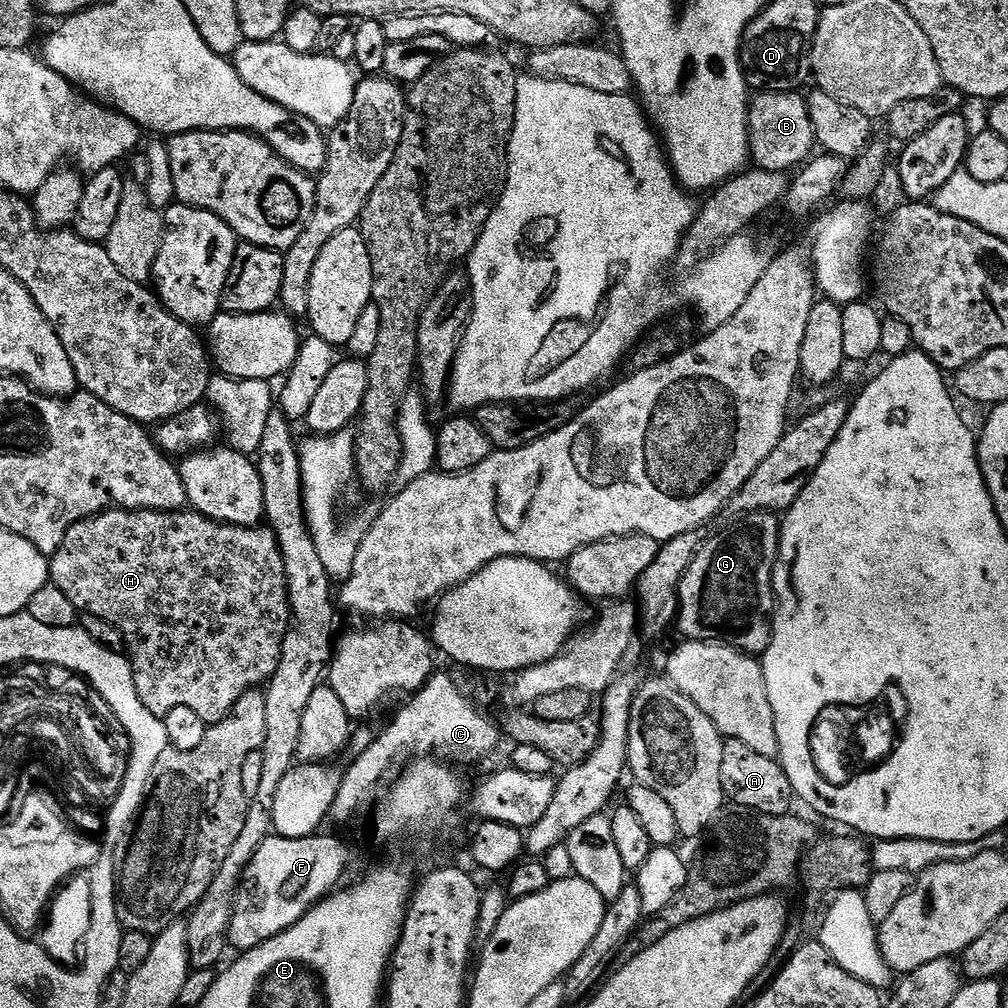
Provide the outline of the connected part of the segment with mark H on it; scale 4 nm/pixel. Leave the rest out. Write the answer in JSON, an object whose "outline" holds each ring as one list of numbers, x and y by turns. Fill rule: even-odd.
{"outline":[[111,507,106,512,86,518,66,530,62,546,58,546,58,550,50,557,50,580,58,586,58,590,62,590,62,594,66,594,66,598,70,598,70,602,74,602,77,613,102,618,102,622,110,622,110,626,122,634,138,698,142,698,142,706,146,706,150,714,162,718,174,710,174,706,186,706,196,711,198,718,210,726,231,716,232,707,242,698,242,694,259,689,271,680,280,661,282,642,292,619,292,608,288,604,286,562,271,528,224,524,193,510,145,512]]}

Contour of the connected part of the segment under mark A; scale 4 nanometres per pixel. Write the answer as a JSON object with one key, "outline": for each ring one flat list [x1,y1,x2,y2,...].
{"outline":[[725,739,722,750,722,790,731,803,733,800,737,804,737,809,757,812,760,816,787,816,793,811,794,793,790,786,790,778,786,778,786,770,780,765,779,759,750,750,746,742]]}

